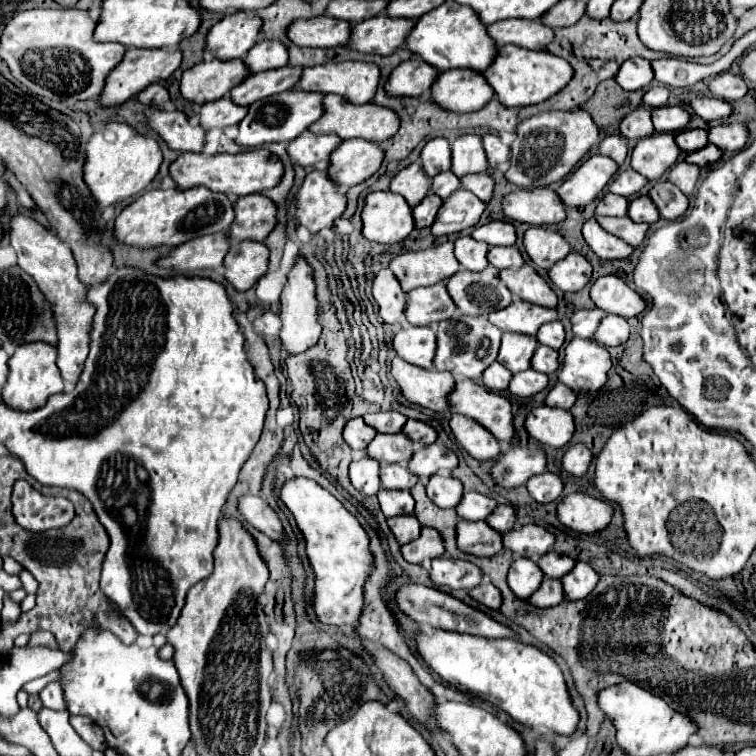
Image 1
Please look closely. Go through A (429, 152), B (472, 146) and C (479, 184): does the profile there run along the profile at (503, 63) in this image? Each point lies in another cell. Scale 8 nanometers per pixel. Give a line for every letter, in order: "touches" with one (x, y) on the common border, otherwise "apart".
A: apart
B: apart
C: apart

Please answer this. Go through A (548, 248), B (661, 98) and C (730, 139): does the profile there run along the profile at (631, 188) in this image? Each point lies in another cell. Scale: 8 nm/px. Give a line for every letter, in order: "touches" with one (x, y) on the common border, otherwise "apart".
A: apart
B: apart
C: apart

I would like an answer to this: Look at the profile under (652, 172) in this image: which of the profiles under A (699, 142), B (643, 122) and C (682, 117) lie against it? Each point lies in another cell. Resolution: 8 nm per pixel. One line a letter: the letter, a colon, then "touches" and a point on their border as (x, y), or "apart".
A: touches (676, 143)
B: touches (646, 136)
C: touches (664, 132)

